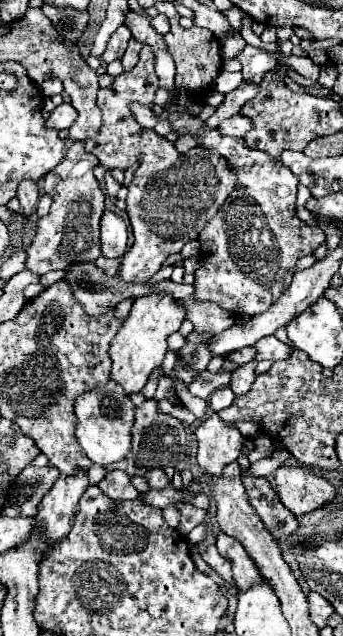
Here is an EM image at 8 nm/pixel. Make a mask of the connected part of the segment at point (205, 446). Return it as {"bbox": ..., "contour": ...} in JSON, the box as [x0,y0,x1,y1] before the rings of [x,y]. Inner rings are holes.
{"bbox":[194,412,244,474],"contour":[[[210,412],[194,434],[198,438],[198,464],[210,474],[220,474],[226,464],[242,454],[244,436],[234,424],[224,422],[216,412]]]}

